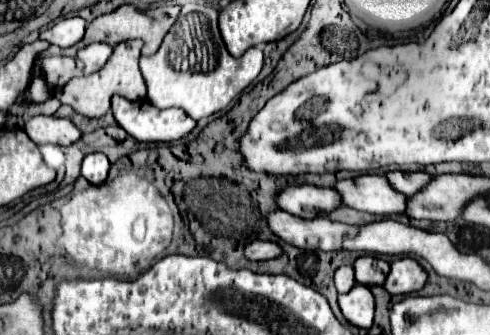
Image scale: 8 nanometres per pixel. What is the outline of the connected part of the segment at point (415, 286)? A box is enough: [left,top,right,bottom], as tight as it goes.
[383,258,427,294]

